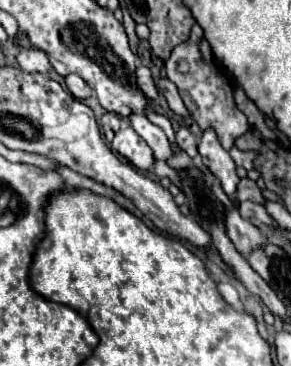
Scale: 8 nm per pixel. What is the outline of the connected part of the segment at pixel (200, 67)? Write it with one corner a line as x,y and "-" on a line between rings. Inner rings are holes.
194,25
192,29
192,35
186,43
178,45
170,59
166,61
166,71
168,71
168,79
172,83
176,83
186,107
190,109
192,113
192,119
200,125
200,129
208,129
212,127
216,133
218,133
218,139
222,143
224,149
230,149
234,147
234,141
236,137
240,137
242,133
248,131
248,119
246,115
236,107
234,103
234,95
232,95
232,87
228,83
226,77
220,77
216,73
216,69
212,65
206,65
200,57
200,51
198,51
198,41
202,39
202,29
198,25
-
178,61
186,61
188,63
188,73
180,73
178,71

